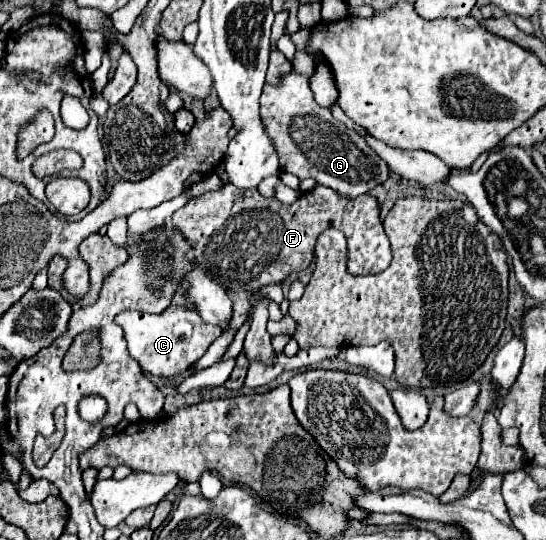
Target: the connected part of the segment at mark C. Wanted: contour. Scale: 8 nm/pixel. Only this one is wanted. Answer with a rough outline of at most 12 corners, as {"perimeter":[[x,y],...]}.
{"perimeter":[[195,308],[121,312],[143,372],[175,376],[223,332]]}

